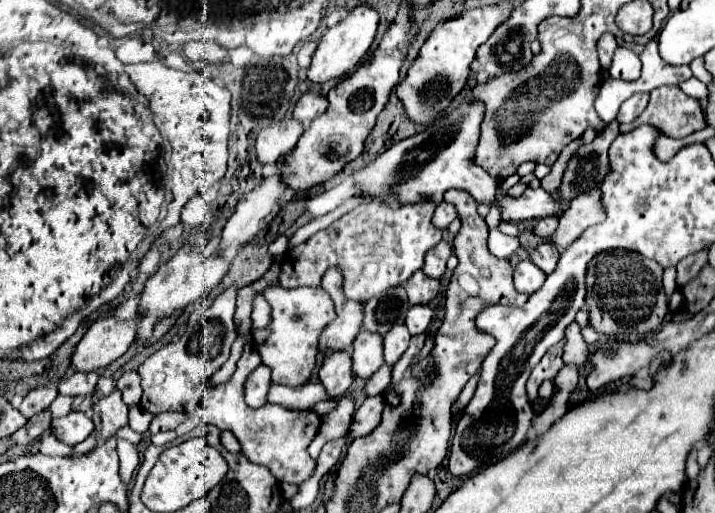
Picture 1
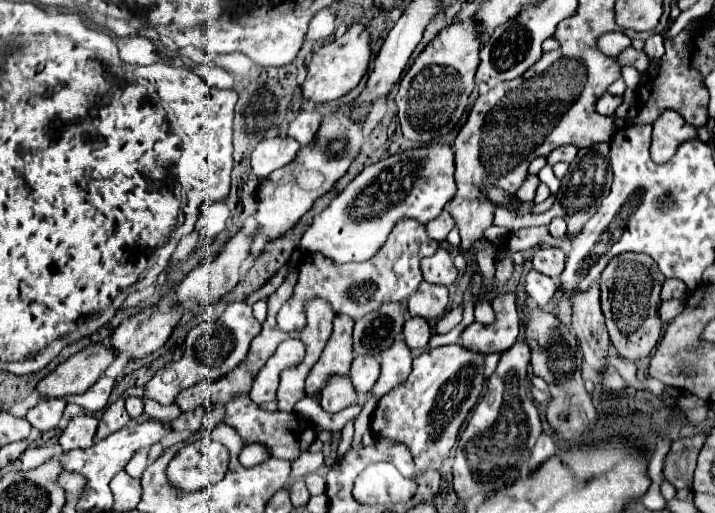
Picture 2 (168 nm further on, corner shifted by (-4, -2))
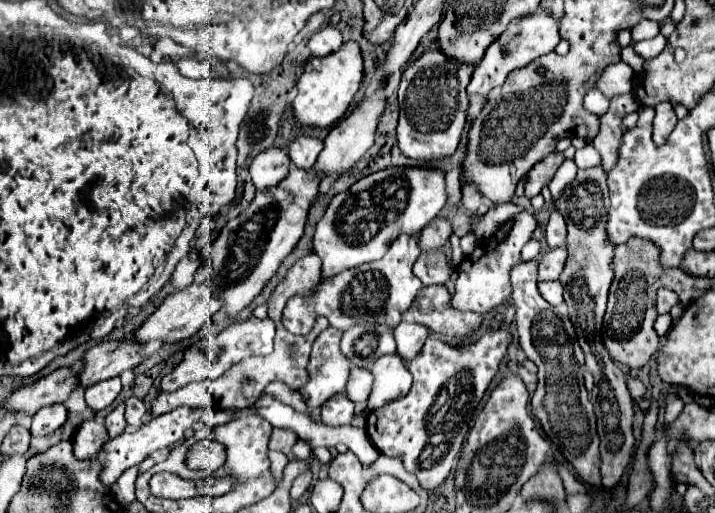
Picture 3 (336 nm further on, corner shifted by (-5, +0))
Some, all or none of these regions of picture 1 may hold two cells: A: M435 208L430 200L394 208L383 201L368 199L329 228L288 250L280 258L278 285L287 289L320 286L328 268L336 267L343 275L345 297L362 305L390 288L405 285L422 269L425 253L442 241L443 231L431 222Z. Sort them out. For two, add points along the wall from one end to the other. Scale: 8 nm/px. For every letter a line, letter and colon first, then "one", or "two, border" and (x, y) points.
A: one

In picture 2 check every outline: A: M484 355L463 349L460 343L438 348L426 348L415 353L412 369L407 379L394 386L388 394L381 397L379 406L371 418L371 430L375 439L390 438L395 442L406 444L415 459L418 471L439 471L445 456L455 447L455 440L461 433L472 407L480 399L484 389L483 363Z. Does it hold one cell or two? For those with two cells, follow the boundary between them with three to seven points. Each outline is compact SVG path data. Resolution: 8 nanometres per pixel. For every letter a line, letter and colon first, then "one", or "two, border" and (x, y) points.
A: one

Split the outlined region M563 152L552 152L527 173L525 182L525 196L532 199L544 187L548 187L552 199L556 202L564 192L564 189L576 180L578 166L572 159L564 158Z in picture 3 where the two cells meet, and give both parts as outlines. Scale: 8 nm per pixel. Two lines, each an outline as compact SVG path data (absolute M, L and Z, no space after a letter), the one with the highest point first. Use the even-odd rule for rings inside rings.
M552 152L528 171L525 182L525 196L530 199L535 198L535 196L541 194L544 187L548 187L552 178L554 178L554 174L556 174L556 170L565 160L562 153Z
M564 158L564 162L562 162L560 168L556 170L556 174L554 174L554 178L550 181L548 188L552 194L552 199L556 202L564 192L564 189L571 184L574 180L576 180L576 176L578 174L578 166L576 166L575 162L572 159Z

